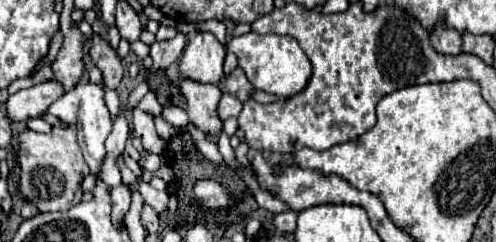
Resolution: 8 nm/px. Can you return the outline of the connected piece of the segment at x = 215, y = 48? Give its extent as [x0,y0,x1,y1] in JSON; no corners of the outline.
[179,32,225,84]

